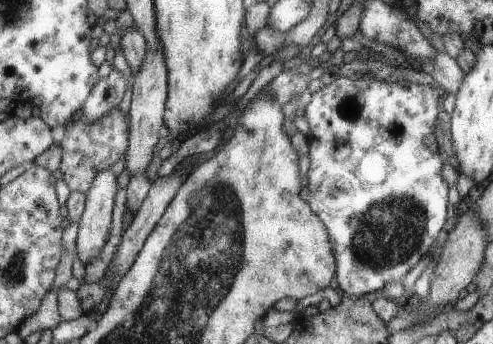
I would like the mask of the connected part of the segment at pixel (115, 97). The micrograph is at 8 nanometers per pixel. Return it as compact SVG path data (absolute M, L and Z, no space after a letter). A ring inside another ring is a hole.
M113 70L108 77L98 82L92 96L84 105L80 118L86 118L88 122L92 120L96 122L96 120L102 120L102 116L108 116L110 110L118 108L124 102L124 92L128 88L127 82L124 72Z

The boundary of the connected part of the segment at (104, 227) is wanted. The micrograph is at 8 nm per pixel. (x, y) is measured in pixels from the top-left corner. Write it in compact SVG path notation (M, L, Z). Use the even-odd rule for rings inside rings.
M108 168L98 174L92 190L88 192L86 214L82 218L79 233L80 260L85 264L91 262L108 244L108 232L114 224L114 206L118 198L120 182L118 172Z

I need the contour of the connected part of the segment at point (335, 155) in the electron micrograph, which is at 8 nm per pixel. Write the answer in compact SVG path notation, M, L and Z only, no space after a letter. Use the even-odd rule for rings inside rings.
M338 77L335 81L325 84L314 92L310 103L304 108L306 120L310 125L311 135L308 137L310 167L307 173L309 202L311 209L322 219L327 227L328 236L334 247L335 260L339 264L336 272L335 287L340 287L344 295L351 297L366 297L367 294L382 290L388 282L400 280L406 272L410 272L418 260L432 248L436 236L442 228L446 228L446 204L448 204L448 184L442 178L442 158L438 156L438 142L434 136L436 116L438 116L438 98L430 85L416 82L387 82L374 78Z

